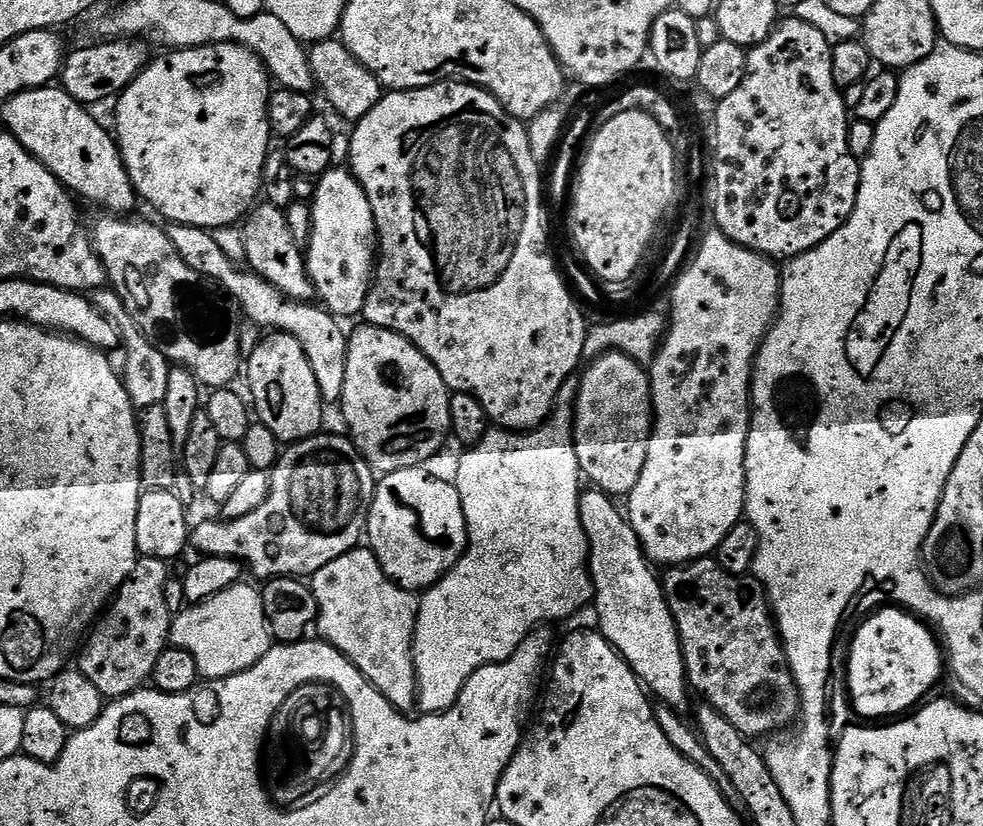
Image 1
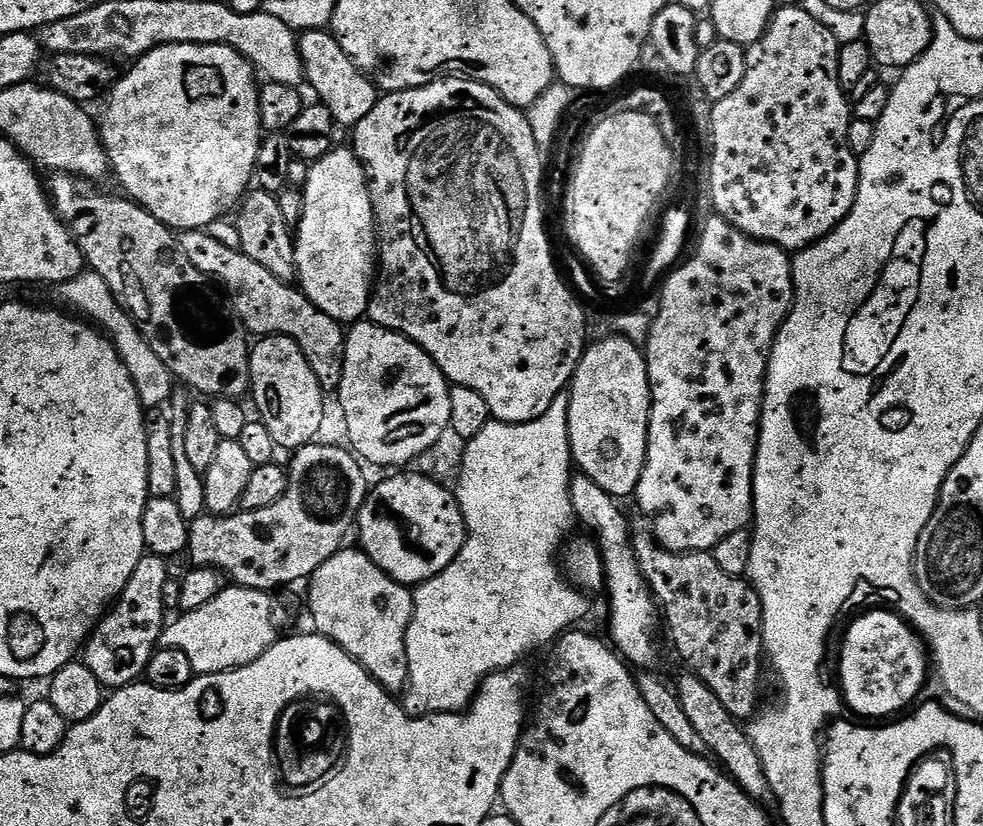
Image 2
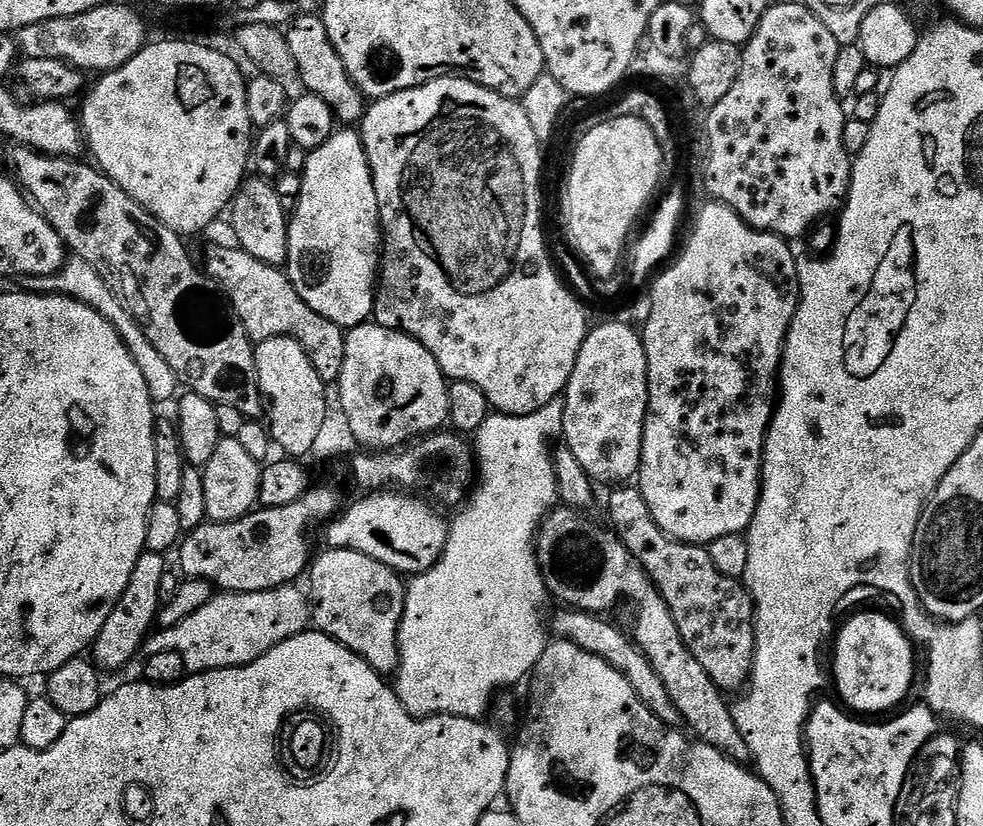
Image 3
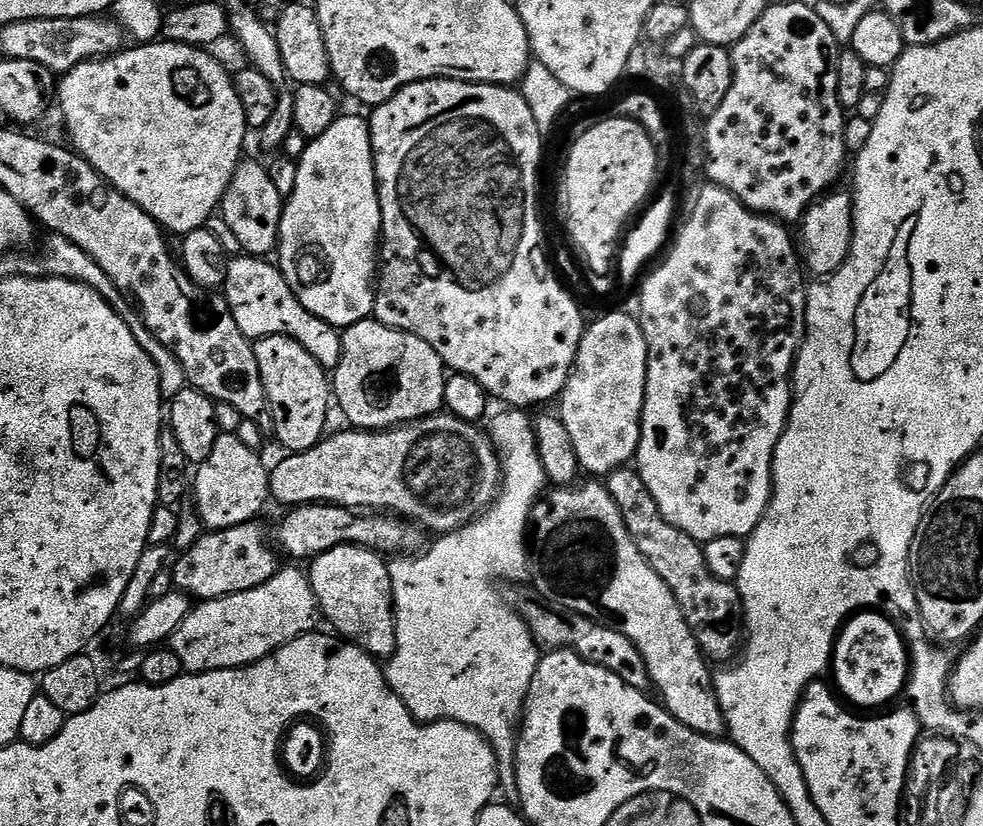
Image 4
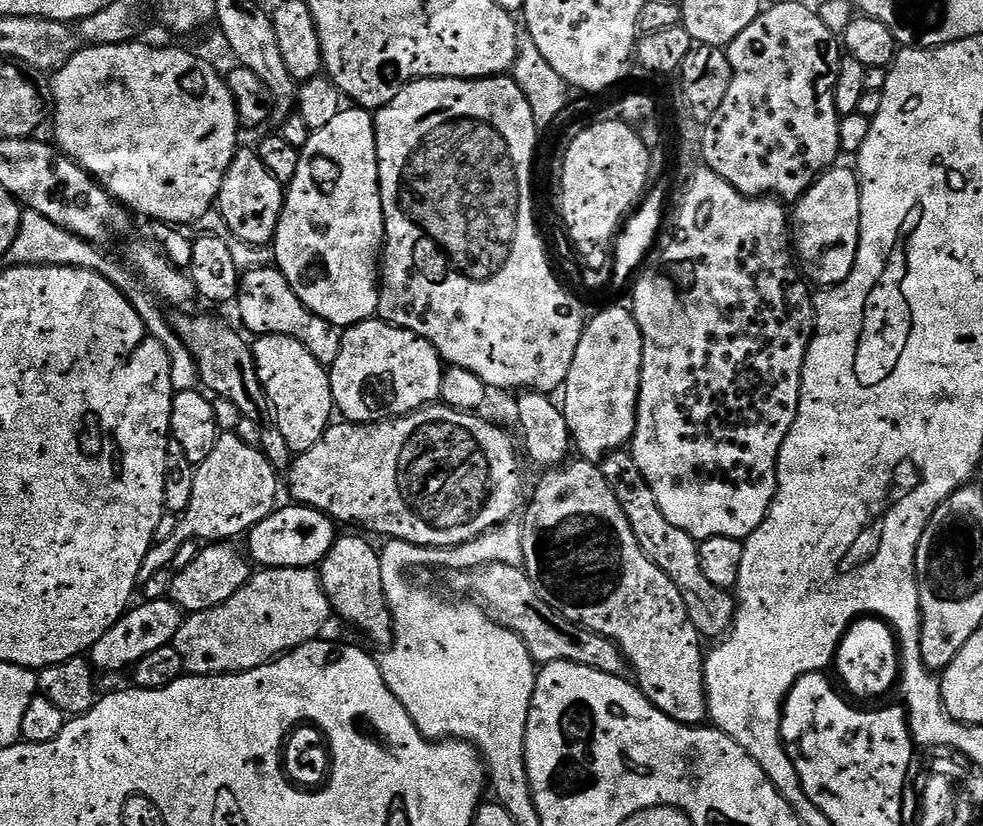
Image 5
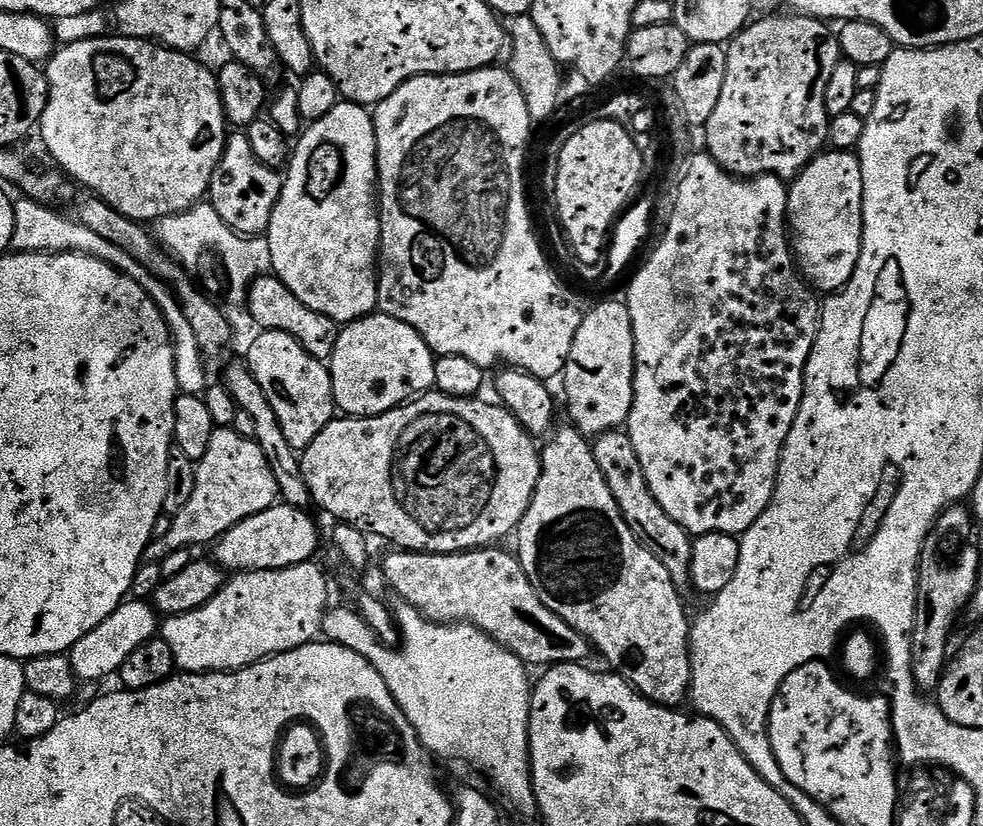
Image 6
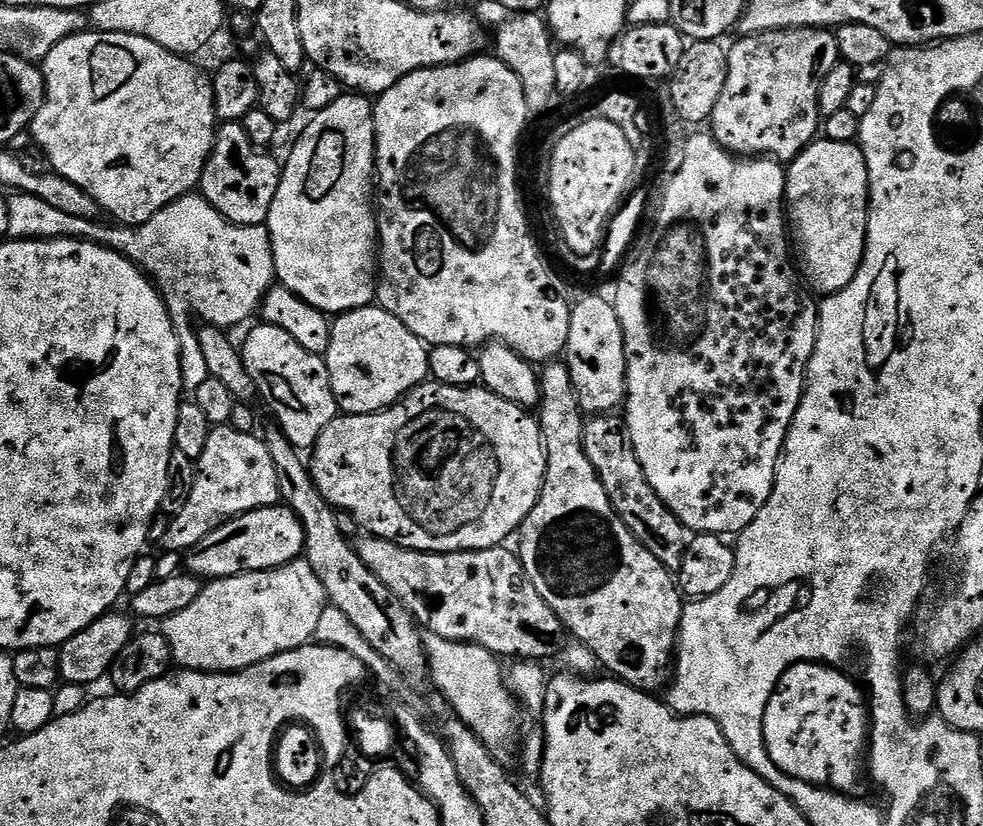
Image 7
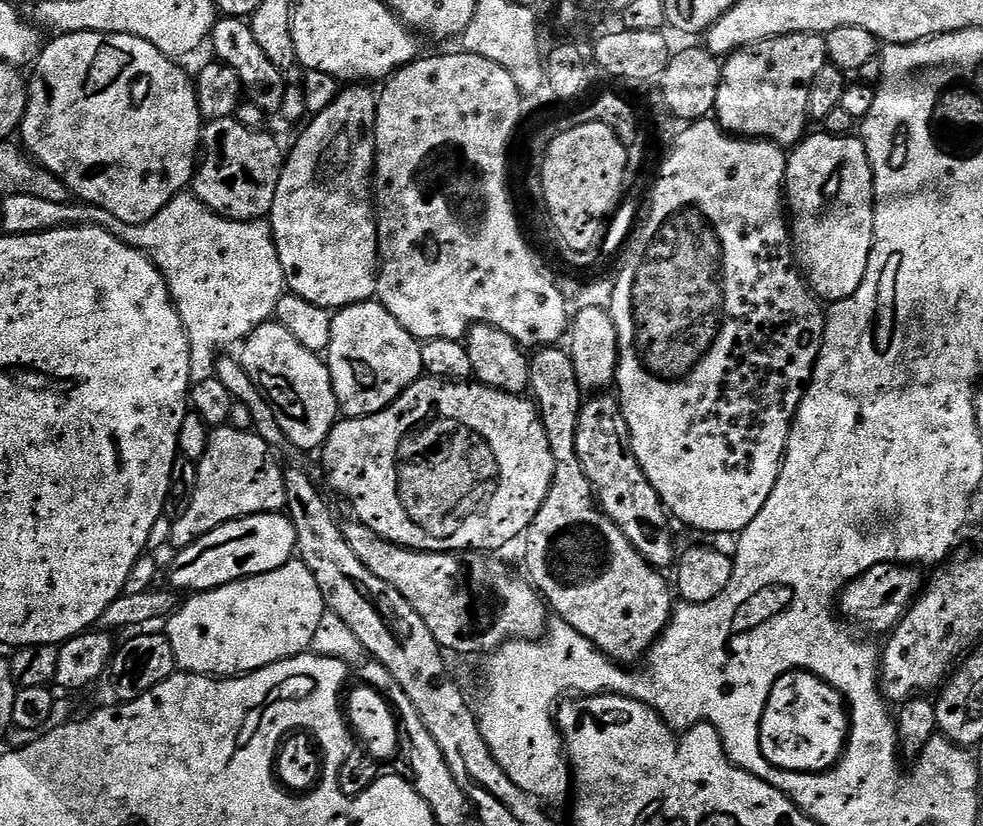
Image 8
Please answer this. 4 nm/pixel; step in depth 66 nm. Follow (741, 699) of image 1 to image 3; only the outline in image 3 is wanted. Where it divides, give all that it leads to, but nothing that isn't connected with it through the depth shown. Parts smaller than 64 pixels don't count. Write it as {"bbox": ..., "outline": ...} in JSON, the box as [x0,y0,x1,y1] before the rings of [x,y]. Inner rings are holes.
{"bbox":[609,486,756,694],"outline":[[[616,486],[609,492],[611,527],[662,594],[670,614],[674,614],[674,626],[678,626],[686,650],[698,658],[702,670],[710,674],[721,692],[731,694],[735,688],[743,689],[749,683],[756,653],[756,605],[747,587],[720,573],[718,566],[710,562],[707,547],[683,544],[667,536],[652,520],[639,487]]]}

